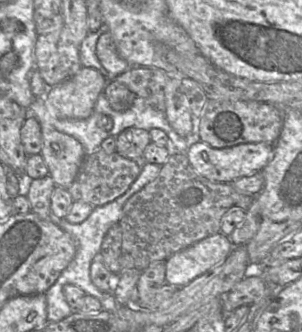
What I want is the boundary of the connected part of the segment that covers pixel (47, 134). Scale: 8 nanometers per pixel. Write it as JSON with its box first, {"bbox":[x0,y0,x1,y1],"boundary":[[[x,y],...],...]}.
{"bbox":[40,125,86,189],"boundary":[[[41,125],[42,149],[40,155],[55,186],[68,189],[77,176],[86,155],[82,144],[71,135],[57,131],[50,125]]]}

